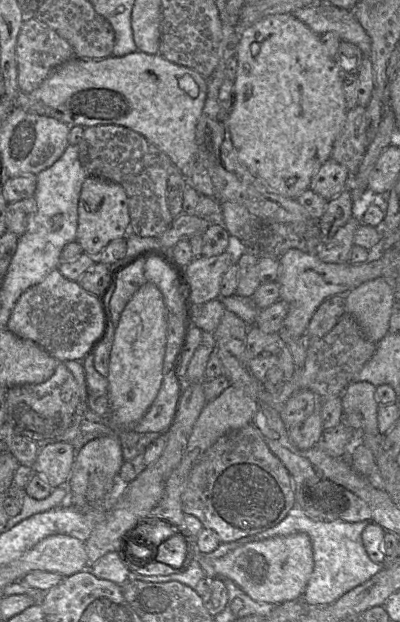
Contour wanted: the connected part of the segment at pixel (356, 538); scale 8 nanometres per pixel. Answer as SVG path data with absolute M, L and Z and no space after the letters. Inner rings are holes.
M294 504L288 515L277 525L236 541L220 543L214 551L204 554L204 556L209 559L216 559L248 543L295 533L306 533L310 538L313 549L314 568L299 599L308 605L332 604L346 592L368 581L383 568L382 564L375 563L369 558L364 548L362 531L368 523L369 521L325 522L314 520L306 516Z

